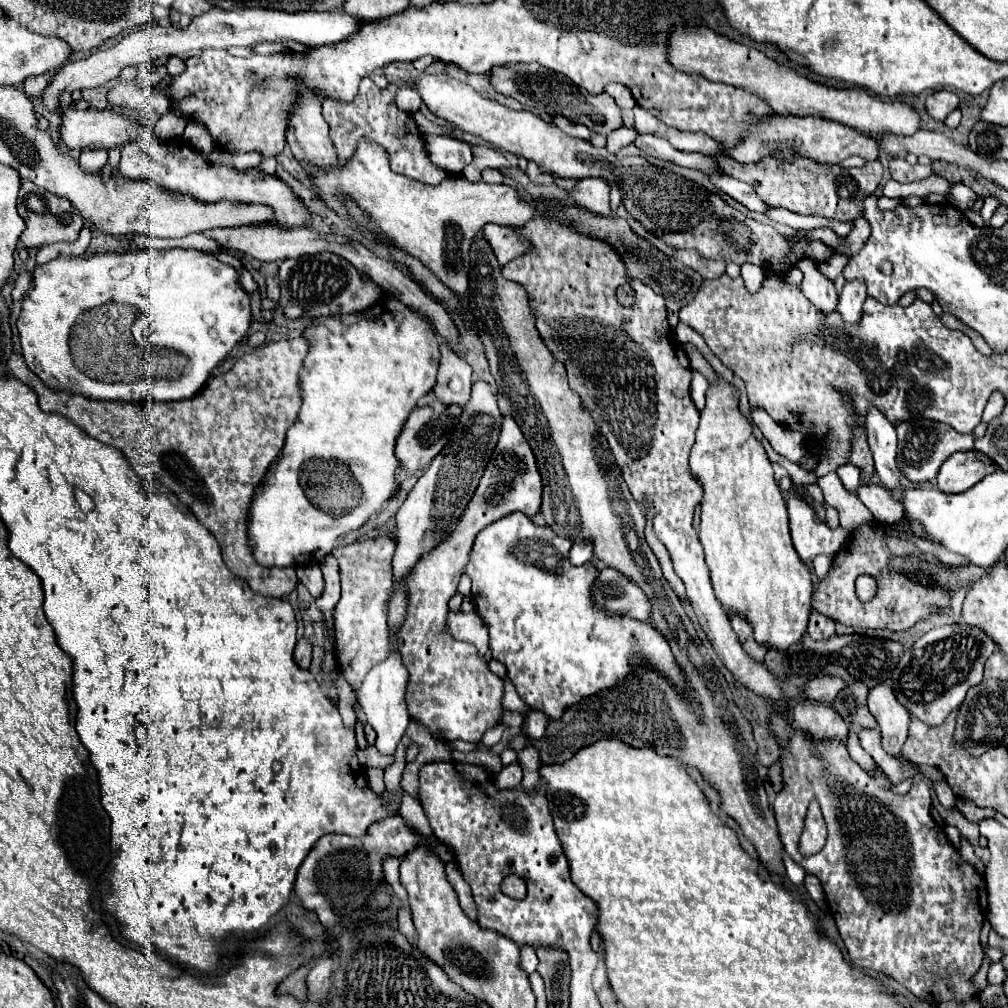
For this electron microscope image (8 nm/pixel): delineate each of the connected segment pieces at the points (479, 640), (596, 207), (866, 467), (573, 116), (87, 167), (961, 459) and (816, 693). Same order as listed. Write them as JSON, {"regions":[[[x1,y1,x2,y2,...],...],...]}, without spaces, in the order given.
{"regions":[[[449,612,447,616,447,630,455,640,463,640,473,644,481,656,489,650,489,638,487,638,487,628,481,624,481,618,471,612,471,614,461,614,461,612]],[[601,178,577,180,573,190,567,194,577,206,581,206,593,214,607,216,611,212,609,210,609,186]],[[855,428,853,440,851,440,851,452,849,452,849,462,861,468,865,474,873,474,873,458,865,442,863,428]],[[507,64,503,68,493,68,491,82,505,96,513,96,521,104,531,106,531,108,539,108,539,110,543,110,547,114,561,112,569,120,585,124,595,134,607,136,613,130,617,130,617,128,623,126,621,110,619,110,619,106,615,104,615,100,609,94,603,92,603,94,593,96,593,94,585,92,583,88,575,86,565,76,561,76,557,72,549,72,547,68,543,68,539,64]],[[85,150,85,152,81,152,79,166,85,174,101,174,105,164,107,164,107,150]],[[955,452,945,460,937,474,937,488,941,492,965,492,997,470,995,462,981,452]],[[819,676,805,686,805,698,821,704,831,704,843,686,845,684,841,684,841,680,833,676]]]}

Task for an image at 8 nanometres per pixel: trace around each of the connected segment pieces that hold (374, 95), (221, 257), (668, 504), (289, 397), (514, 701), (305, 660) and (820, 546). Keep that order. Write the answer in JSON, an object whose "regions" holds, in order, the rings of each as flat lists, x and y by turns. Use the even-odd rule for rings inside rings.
{"regions":[[[363,78,361,84,359,84,357,96,351,102,319,96,319,102,323,106,323,118,329,124,329,136,331,136,331,140,335,144,337,156,347,160,351,156,351,152,355,150,357,140,361,136,365,136,369,140,377,140,383,148,387,148,391,170,397,172,397,174,419,180,423,184,435,184,435,186,441,184,443,180,455,178,455,174,437,168,429,160,429,154,427,154,427,148,425,148,425,138,419,132,415,120,411,118,409,112,401,110,395,104,397,90,399,90,399,86,395,82,389,82,389,86,385,90,381,90,369,78]],[[211,252,211,256,217,260,217,262,221,262,221,264,229,264,229,266,233,266,235,270,241,270,241,262,235,258,235,256,231,256,229,252]],[[535,216,531,224,519,228,517,234,529,242,529,252,505,264,503,276,525,288,529,298,529,308,535,316,535,326,539,330,541,340,555,356,555,360,559,360,565,366,569,388,573,392,579,392,581,406,591,414,595,426,607,438,617,468,621,470,621,476,629,492,633,494,635,502,641,506,645,516,649,514,649,510,653,510,651,518,653,530,657,538,665,544,673,560,675,574,683,580,687,588,687,600,691,602,695,616,701,628,705,630,719,660,749,690,757,692,759,696,769,696,777,700,775,706,783,708,785,702,779,684,773,680,773,676,767,672,763,664,753,664,753,660,745,656,737,636,733,636,729,616,713,596,709,570,703,560,703,548,697,532,693,530,693,512,695,506,699,506,703,500,703,486,689,472,689,448,693,446,695,432,699,426,699,410,695,408,689,396,689,386,691,386,689,358,685,356,679,342,673,338,673,332,667,322,663,296,657,296,641,280,629,278,625,262,621,260,617,250,605,240,581,234,575,228,575,224,557,222,549,216],[625,282,629,282,631,288,635,290,635,304,631,308,619,306,615,298,615,290]],[[285,338,259,346,253,352,243,354,227,374,209,378,207,384,195,394,195,398,179,402,145,402,145,408,133,402,101,402,71,392,53,392,45,388,45,384,27,368,27,364,23,364,21,354,13,354,9,358,9,370,17,380,27,384,39,396,39,406,43,412,57,412,65,416,89,436,117,448,131,464,135,474,169,488,177,496,177,500,185,504,197,516,197,520,217,538,225,566,237,578,247,582,247,586,255,594,283,598,299,584,295,568,265,568,253,560,251,548,247,544,247,514,255,486,267,472,269,464,281,454,285,434,297,420,303,400,299,370,309,348,311,344,307,338]],[[507,676,503,678,503,682,505,682,503,708,505,708,505,710,517,710,517,712,527,714,527,712,529,712,529,708,525,708,525,702,521,702,521,698,517,696,517,692,515,692,515,688,513,688,513,684,509,682,509,678,507,678]],[[301,638,295,646,295,662,299,668,303,670,309,670,309,664,311,664,311,644,307,638]],[[791,496,787,510,793,546,803,562,811,562,819,554,835,556,849,538,849,534,833,532,817,516,811,516,811,506,801,496]]]}

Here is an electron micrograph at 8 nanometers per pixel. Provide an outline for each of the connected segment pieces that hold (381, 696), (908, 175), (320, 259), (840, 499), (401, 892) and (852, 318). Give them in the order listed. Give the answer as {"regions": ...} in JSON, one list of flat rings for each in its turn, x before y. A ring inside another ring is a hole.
{"regions":[[[393,654,389,660,377,664,369,676,365,678,365,684,361,686,361,692,357,694,357,700,367,716,367,722,373,726,373,730,377,732,377,750,383,756,395,756,397,744,401,742,407,726,409,726,409,714,407,714,407,706,405,706,405,686,409,680,409,672,405,670,399,654]],[[897,156,897,160,889,162,889,170,891,170,893,180,897,180,897,182,915,182,915,180,927,178,931,174,931,166,921,166,921,164,911,166,901,156]],[[331,252,283,260,279,266,279,280,281,280,281,298,277,306,291,320,303,316,317,318,331,314,363,312,365,308,377,304,377,300,383,296,383,290,375,282,361,280,361,274,347,260]],[[835,472,825,474,824,478,817,478,817,484,823,488,825,502,839,512,841,526,847,532,855,532,857,528,861,528,873,520,873,514,865,508,865,504,857,498,857,494,851,494,843,488,843,484]],[[387,856,385,860,381,860,383,864,383,874,385,874,385,882,393,888,393,892,399,896,399,900,403,904,407,904,407,892,403,888,403,884,399,882,399,858,393,858,393,856]],[[859,280,845,282,845,288,839,296,839,306,837,306,837,312,841,314,841,320,845,324,859,324,865,298,867,298,865,286]]]}

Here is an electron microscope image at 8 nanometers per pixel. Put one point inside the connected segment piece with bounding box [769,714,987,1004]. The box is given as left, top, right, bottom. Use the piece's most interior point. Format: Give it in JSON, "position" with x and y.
{"position":[905,906]}

